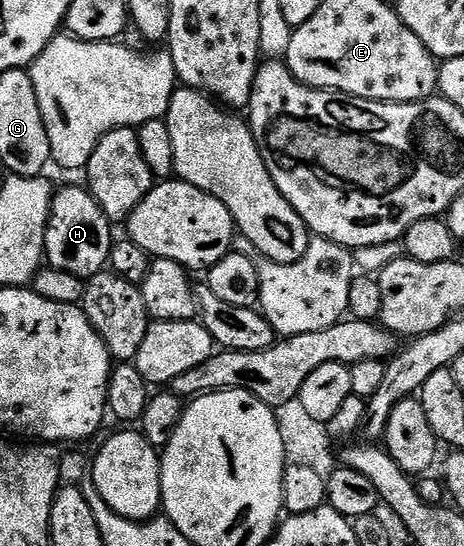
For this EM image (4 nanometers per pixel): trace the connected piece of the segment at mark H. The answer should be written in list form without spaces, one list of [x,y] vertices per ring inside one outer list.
[[[68,184],[65,188],[57,187],[52,197],[52,213],[46,226],[46,238],[44,239],[44,260],[47,267],[64,270],[66,274],[74,274],[81,278],[97,276],[108,268],[110,250],[114,243],[112,236],[113,225],[104,211],[98,206],[98,202],[92,197],[87,187],[76,184]]]

